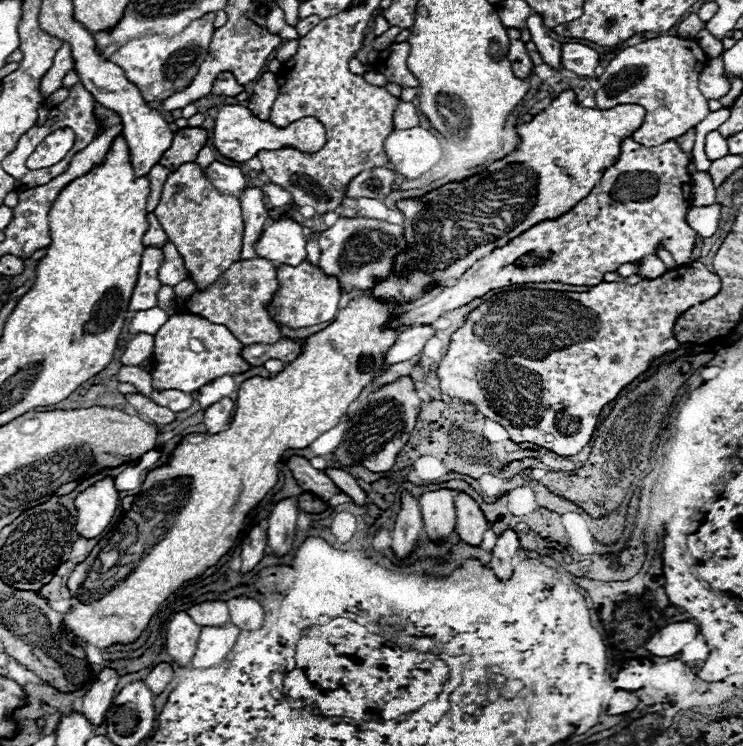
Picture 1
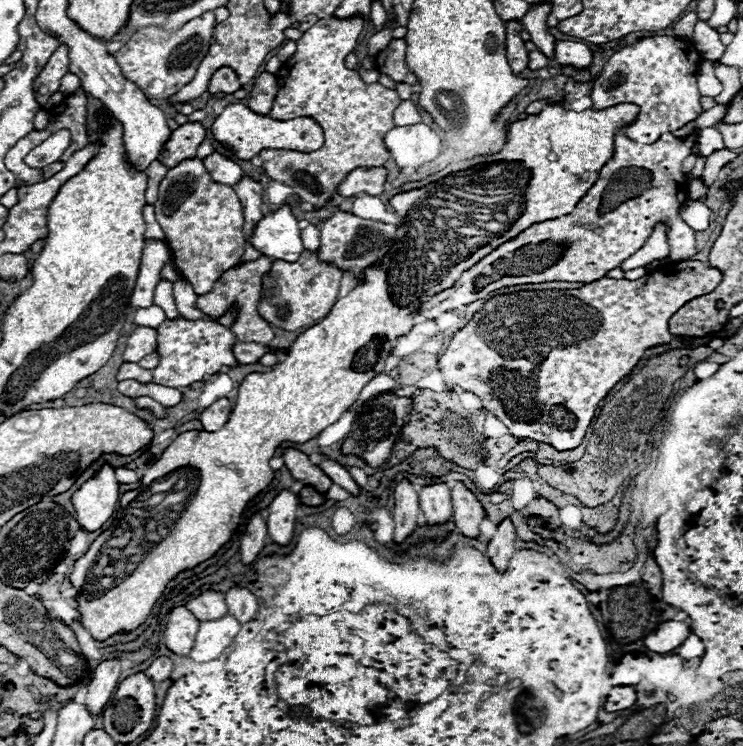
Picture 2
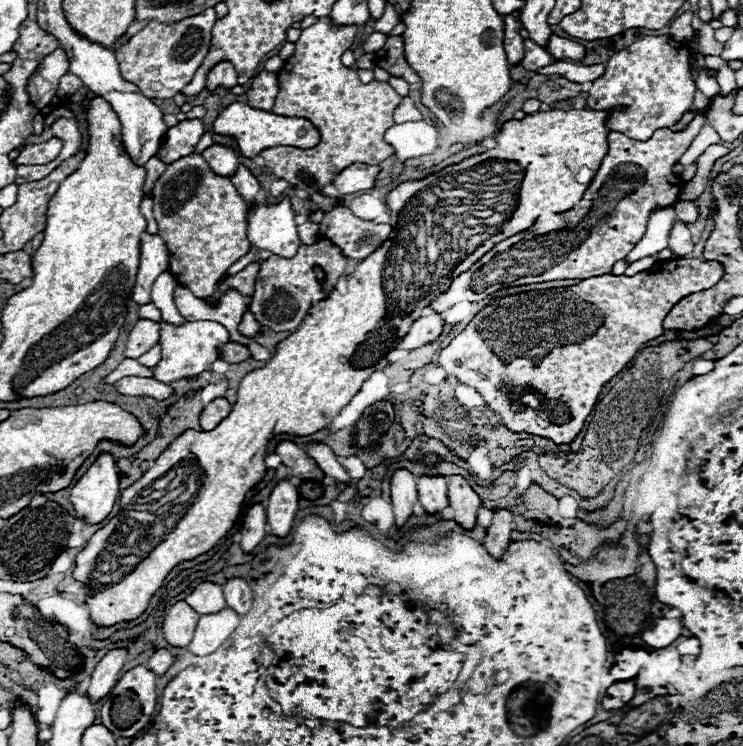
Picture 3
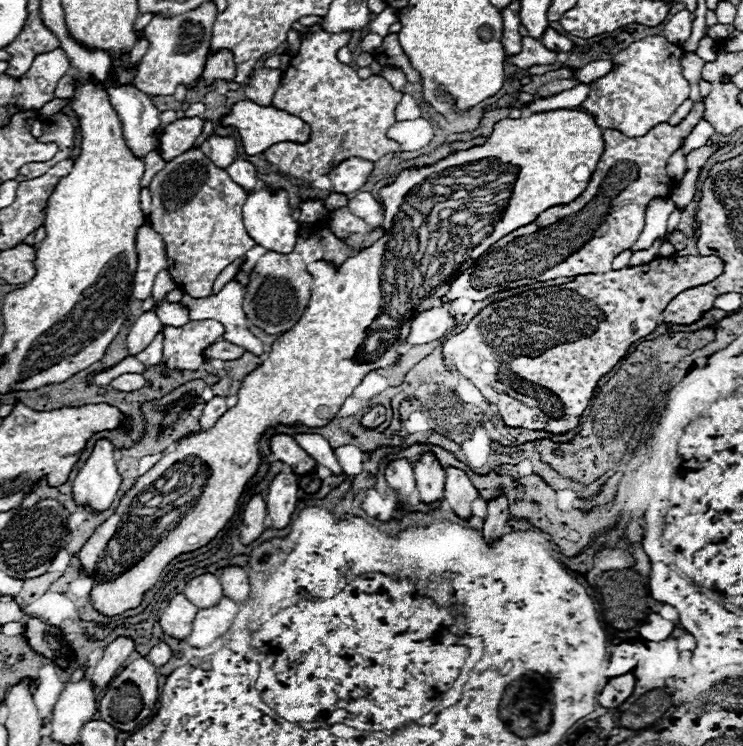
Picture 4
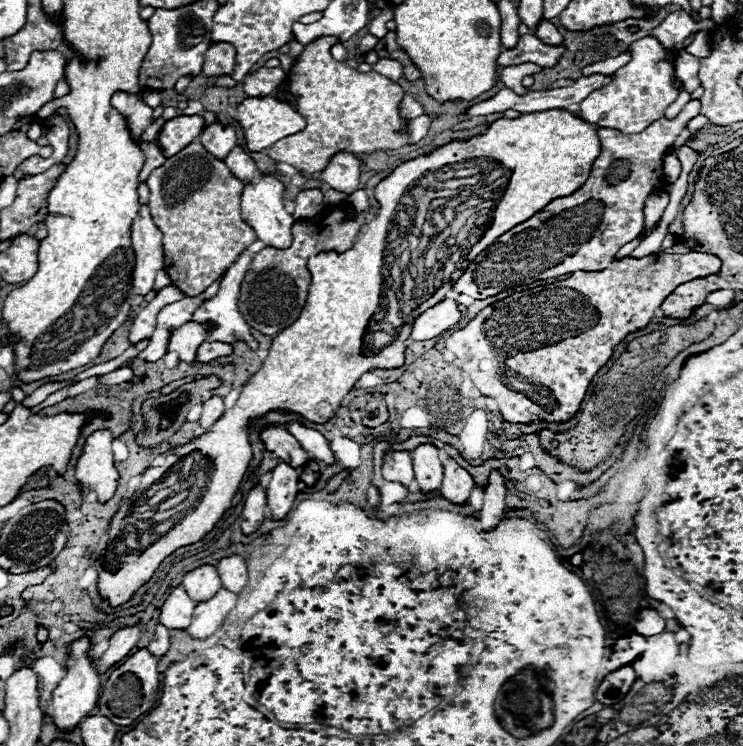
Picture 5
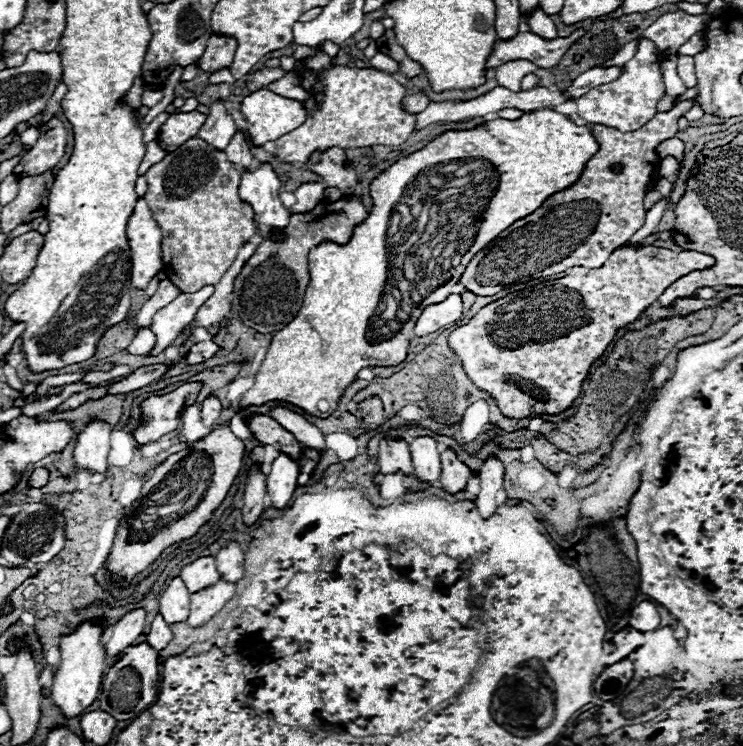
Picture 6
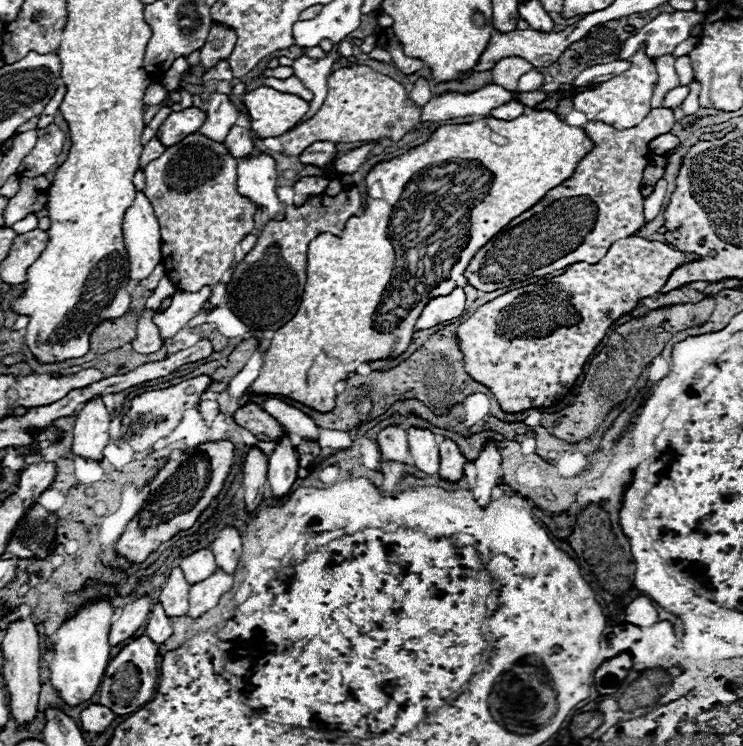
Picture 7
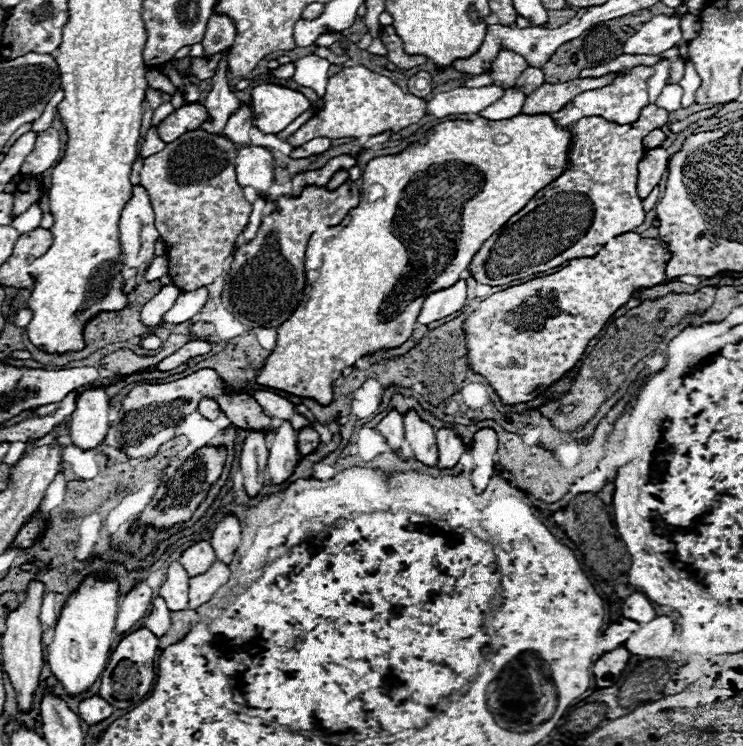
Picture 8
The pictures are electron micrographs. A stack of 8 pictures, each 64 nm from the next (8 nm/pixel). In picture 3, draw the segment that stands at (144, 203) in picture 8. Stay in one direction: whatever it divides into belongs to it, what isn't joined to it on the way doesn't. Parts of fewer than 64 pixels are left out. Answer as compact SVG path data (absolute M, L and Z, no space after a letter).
M142 232L140 238L140 266L138 266L138 276L132 292L132 300L136 304L148 304L150 302L150 290L154 280L168 270L168 248L164 240L158 234L148 234Z

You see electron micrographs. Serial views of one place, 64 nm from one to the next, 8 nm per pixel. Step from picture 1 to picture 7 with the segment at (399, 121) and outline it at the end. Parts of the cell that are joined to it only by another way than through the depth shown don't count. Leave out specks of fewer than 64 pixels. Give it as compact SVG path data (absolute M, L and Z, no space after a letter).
M418 78L416 82L414 82L414 86L412 86L412 92L410 92L410 98L414 100L414 102L418 102L420 106L424 106L428 100L430 100L430 86L428 86L428 80L426 78Z

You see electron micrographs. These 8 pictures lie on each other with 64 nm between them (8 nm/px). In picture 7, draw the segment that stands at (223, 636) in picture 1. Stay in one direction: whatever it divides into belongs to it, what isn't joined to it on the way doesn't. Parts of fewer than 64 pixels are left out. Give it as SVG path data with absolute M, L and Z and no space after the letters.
M220 568L200 584L190 586L190 608L188 614L192 618L198 618L202 612L214 608L218 604L218 598L232 586L232 576L226 572L220 572Z

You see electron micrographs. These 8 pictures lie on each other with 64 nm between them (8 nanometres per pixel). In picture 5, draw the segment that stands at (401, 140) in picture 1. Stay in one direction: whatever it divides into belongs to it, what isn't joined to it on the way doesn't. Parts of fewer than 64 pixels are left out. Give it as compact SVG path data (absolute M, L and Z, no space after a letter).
M422 114L422 116L414 118L410 122L410 138L408 138L408 142L418 142L420 138L424 138L428 128L430 128L430 122L432 122L432 118L428 114Z

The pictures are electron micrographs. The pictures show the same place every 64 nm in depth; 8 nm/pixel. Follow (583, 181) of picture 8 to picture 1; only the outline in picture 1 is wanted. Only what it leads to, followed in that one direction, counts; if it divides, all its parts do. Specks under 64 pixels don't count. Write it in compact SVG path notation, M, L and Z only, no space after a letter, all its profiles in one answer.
M624 140L624 144L620 144L620 160L604 170L596 188L592 188L580 204L560 218L538 222L530 230L512 238L512 242L480 258L456 280L454 286L444 288L432 302L420 304L420 308L410 308L400 320L392 320L392 326L396 328L404 324L410 328L414 324L432 324L444 312L510 284L562 282L572 286L594 286L602 282L606 272L614 272L620 264L634 260L642 260L642 266L638 268L642 278L656 278L666 272L664 262L654 256L658 242L666 246L678 264L686 264L698 236L686 222L692 190L690 174L686 172L688 160L690 156L676 144L676 140L652 148L634 140Z

